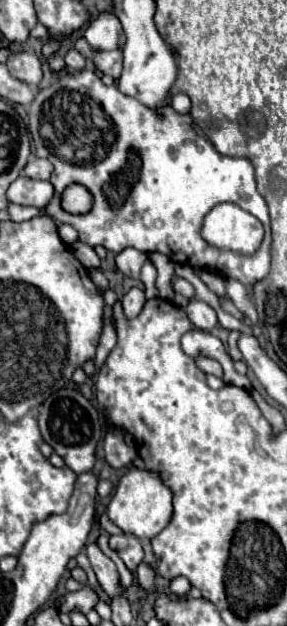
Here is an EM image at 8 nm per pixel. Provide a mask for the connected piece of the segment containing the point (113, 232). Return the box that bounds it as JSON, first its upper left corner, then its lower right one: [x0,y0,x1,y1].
[27,69,271,293]

